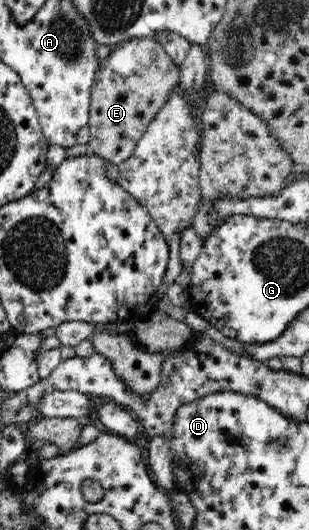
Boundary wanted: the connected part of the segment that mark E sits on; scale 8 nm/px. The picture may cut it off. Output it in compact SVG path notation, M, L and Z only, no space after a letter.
M135 37L112 46L110 53L102 58L92 84L89 153L113 165L127 162L173 86L180 84L179 77L180 69L163 45L151 37Z

